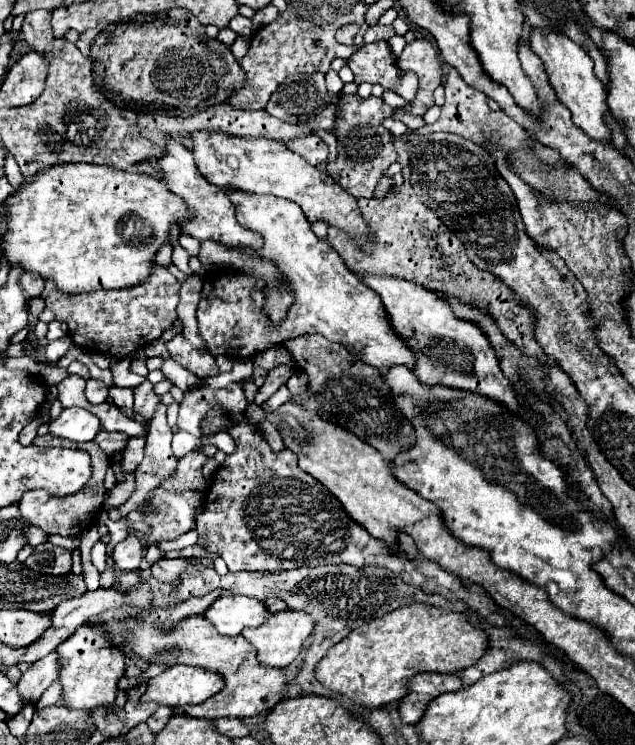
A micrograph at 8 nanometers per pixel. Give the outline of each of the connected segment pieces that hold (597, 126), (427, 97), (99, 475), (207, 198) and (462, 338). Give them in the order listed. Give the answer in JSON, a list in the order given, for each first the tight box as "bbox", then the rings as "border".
[{"bbox":[530,29,612,141],"border":[[[532,29],[530,47],[542,59],[550,85],[554,87],[562,105],[570,109],[574,125],[578,125],[594,141],[612,141],[612,129],[604,121],[604,113],[608,113],[606,89],[602,87],[602,81],[594,75],[594,61],[590,59],[590,55],[566,35],[542,29]]]},{"bbox":[398,39,442,115],"border":[[[414,39],[412,43],[406,43],[404,51],[400,53],[398,67],[404,71],[414,71],[420,79],[418,95],[406,105],[406,111],[412,115],[422,115],[434,105],[432,93],[442,81],[442,65],[438,53],[428,39]]]},{"bbox":[18,441,110,537],"border":[[[94,441],[80,443],[78,447],[84,449],[84,451],[88,451],[90,457],[92,457],[92,477],[90,477],[88,485],[84,485],[78,493],[68,495],[68,497],[50,497],[46,491],[30,491],[18,503],[20,517],[28,525],[40,527],[48,535],[50,533],[56,533],[56,535],[62,535],[62,537],[66,537],[66,535],[72,535],[72,537],[82,535],[84,531],[90,529],[90,525],[94,523],[94,517],[98,515],[98,511],[100,511],[102,503],[104,503],[106,489],[104,489],[102,481],[104,481],[104,473],[108,469],[108,465],[110,465],[110,457]]]},{"bbox":[158,137,262,249],"border":[[[174,137],[166,139],[166,153],[162,157],[158,157],[158,171],[162,175],[162,181],[168,185],[168,189],[182,197],[186,201],[186,221],[182,221],[182,233],[192,235],[196,239],[214,239],[220,241],[228,247],[252,247],[252,249],[260,249],[262,247],[262,237],[258,233],[252,233],[250,229],[238,225],[236,217],[234,217],[234,205],[230,203],[228,195],[224,189],[218,189],[218,185],[208,183],[194,167],[194,157],[190,155],[190,151],[174,141]]]},{"bbox":[360,273,526,415],"border":[[[364,273],[360,281],[380,295],[390,325],[416,355],[416,365],[412,373],[418,377],[418,381],[428,385],[440,383],[448,387],[476,391],[500,401],[514,413],[526,415],[526,411],[516,401],[510,381],[502,377],[498,357],[494,355],[486,335],[482,335],[482,331],[474,323],[458,319],[448,303],[444,303],[436,293],[418,283],[402,281],[400,277],[370,277],[370,273]]]}]

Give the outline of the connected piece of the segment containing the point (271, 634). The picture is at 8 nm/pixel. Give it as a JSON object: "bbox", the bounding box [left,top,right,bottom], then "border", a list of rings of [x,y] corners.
{"bbox":[242,611,314,669],"border":[[[280,611],[276,615],[270,615],[260,627],[244,629],[242,637],[246,637],[246,641],[250,641],[250,645],[254,645],[260,665],[284,669],[286,665],[290,665],[298,657],[298,653],[306,645],[308,635],[312,633],[312,629],[314,629],[314,621],[310,619],[308,613],[302,613],[302,611]]]}

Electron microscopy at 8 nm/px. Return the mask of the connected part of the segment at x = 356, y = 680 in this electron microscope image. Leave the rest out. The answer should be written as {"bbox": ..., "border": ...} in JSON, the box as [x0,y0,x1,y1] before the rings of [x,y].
{"bbox":[316,603,486,707],"border":[[[412,603],[374,619],[352,633],[316,665],[316,679],[330,691],[356,701],[362,707],[386,707],[406,695],[406,683],[418,673],[458,673],[474,665],[486,649],[486,635],[470,625],[462,613]]]}

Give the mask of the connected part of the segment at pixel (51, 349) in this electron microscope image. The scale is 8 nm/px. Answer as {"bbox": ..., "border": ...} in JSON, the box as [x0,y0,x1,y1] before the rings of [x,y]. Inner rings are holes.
{"bbox":[44,337,70,365],"border":[[[64,337],[64,339],[56,339],[56,341],[50,341],[48,347],[44,349],[44,357],[50,365],[56,365],[56,359],[60,359],[70,347],[70,337]]]}

